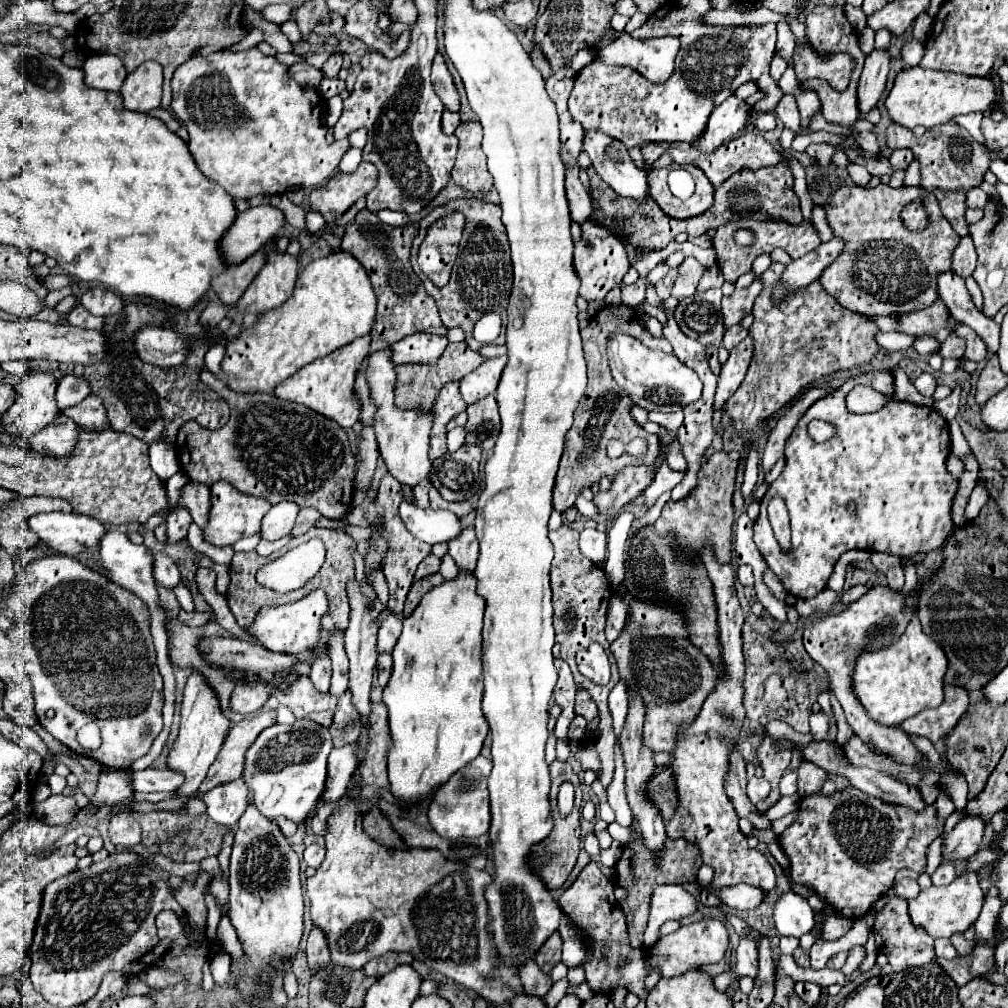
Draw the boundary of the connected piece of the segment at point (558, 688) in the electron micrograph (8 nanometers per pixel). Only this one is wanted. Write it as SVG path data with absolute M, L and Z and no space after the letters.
M555 659L555 667L557 667L557 673L559 673L559 679L557 679L557 685L555 685L555 691L553 691L553 699L561 707L561 715L557 717L557 725L555 725L555 735L559 739L567 739L567 727L575 717L573 703L575 703L577 687L573 683L571 669L565 661Z

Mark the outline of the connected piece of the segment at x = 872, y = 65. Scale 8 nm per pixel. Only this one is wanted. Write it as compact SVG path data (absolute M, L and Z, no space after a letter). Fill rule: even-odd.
M875 49L865 59L865 67L859 77L859 87L857 87L857 107L859 107L861 117L877 105L881 91L885 89L889 59L891 59L889 51L881 51L881 49Z

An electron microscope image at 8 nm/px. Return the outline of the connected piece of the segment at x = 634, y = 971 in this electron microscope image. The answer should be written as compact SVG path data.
M595 861L587 863L575 883L559 897L559 907L575 927L585 931L589 939L593 939L593 947L587 947L587 957L583 961L583 969L587 975L587 983L593 991L611 991L615 985L623 985L628 991L646 1000L648 992L645 989L647 977L646 966L643 965L643 951L633 949L627 941L627 923L621 907L613 897L613 885L601 873Z

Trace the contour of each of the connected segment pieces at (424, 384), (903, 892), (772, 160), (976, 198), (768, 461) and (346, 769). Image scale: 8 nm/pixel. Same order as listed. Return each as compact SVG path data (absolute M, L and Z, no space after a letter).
M449 343L447 349L443 351L441 359L433 365L397 365L397 389L395 389L395 403L401 409L409 409L409 407L417 407L419 411L429 411L437 391L449 383L449 381L459 381L463 379L469 371L477 369L483 363L483 355L479 351L469 349L467 343Z
M904 878L896 887L896 894L906 899L917 897L920 887L916 880Z
M745 133L737 139L731 139L731 141L723 143L717 151L713 151L709 155L703 155L697 149L687 149L687 151L669 149L669 153L673 155L677 165L695 165L695 167L699 167L707 175L707 179L713 183L713 187L717 187L719 183L723 183L727 177L731 177L735 171L739 171L743 167L755 171L757 167L767 167L767 165L788 165L787 159L781 159L781 155L773 149L773 145L767 143L759 133Z
M975 187L967 193L967 205L971 209L985 209L985 203L989 203L989 195L983 189Z
M813 387L813 389L807 389L805 393L803 393L803 397L799 397L797 401L795 401L795 405L777 421L777 425L775 425L775 429L771 431L771 435L769 435L769 441L767 441L767 447L765 447L765 451L763 451L763 471L769 471L775 463L777 463L777 459L779 457L783 457L783 447L785 447L785 441L789 439L789 435L793 433L793 429L795 429L795 425L797 425L797 421L801 419L801 415L817 401L817 399L821 399L823 395L827 395L827 393L833 393L833 389L821 389L821 387Z
M353 743L345 745L343 749L333 749L331 751L331 755L329 755L329 779L325 781L327 783L325 795L323 795L321 803L317 805L317 809L323 803L339 801L347 793L349 779L351 779L355 767L357 767L355 753L357 753L357 749L353 749Z

